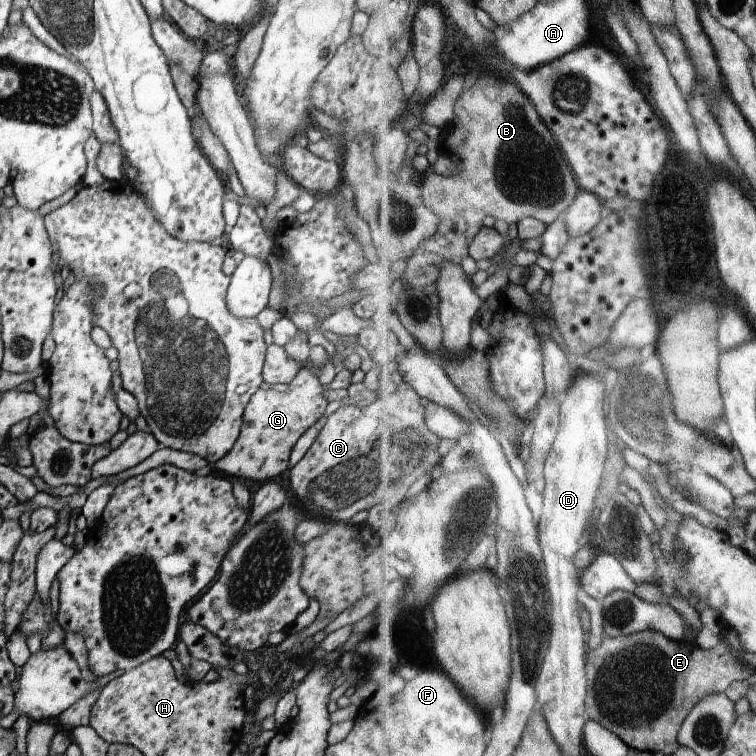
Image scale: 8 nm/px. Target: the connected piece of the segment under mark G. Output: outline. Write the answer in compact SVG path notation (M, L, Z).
M303 367L289 382L288 390L258 389L243 412L238 440L215 466L230 476L257 480L259 484L273 480L288 468L292 447L304 431L324 415L328 400L323 396L322 385L310 370Z

